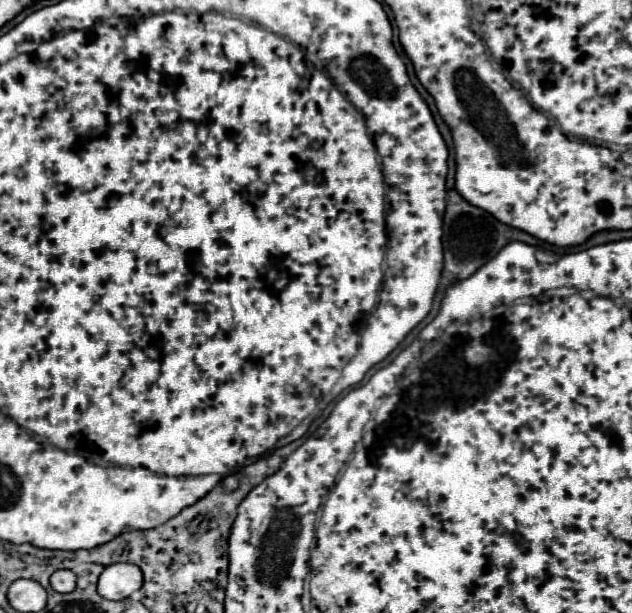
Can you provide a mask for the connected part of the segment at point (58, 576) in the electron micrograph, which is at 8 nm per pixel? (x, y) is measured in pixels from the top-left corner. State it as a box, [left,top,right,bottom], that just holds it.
[50,569,76,593]

